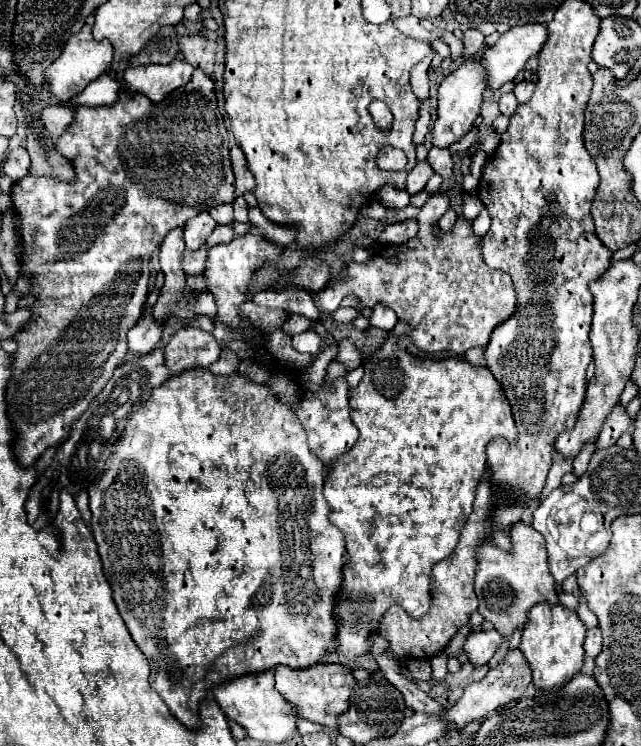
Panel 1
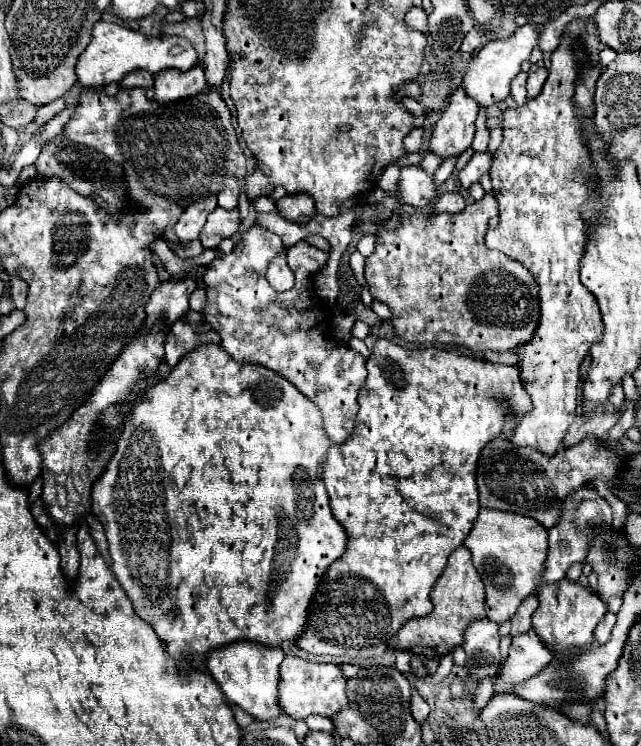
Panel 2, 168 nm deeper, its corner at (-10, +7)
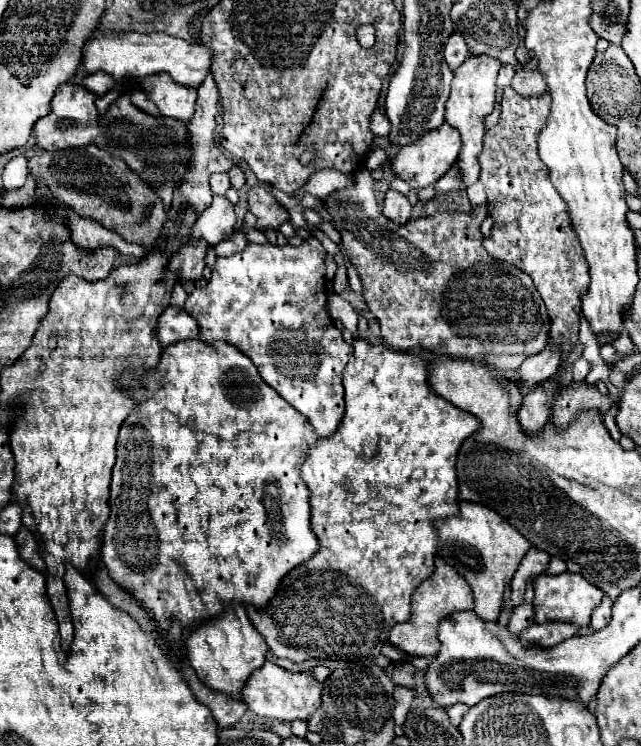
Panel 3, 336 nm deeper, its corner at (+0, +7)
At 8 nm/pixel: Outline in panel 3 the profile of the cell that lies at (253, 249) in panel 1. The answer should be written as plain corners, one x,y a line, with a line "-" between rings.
309,237
299,247
249,243
241,253
231,257
217,257
207,285
195,289
185,303
185,311
193,315
201,327
199,339
207,343
225,341
247,355
259,369
265,383
271,385
281,397
285,397
285,401
289,401
299,413
303,413
321,439
329,439
343,419
345,399
341,375
349,363
349,357
353,355
353,347
343,341
341,331
327,315
323,263
325,255
327,253
323,245
315,237

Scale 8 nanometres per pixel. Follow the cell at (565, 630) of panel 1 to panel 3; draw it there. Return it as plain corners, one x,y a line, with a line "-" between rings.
569,571
561,575
549,575
543,573
533,581
535,597
533,597
533,609
535,609
535,623
575,623
577,627
585,629
589,627
593,609
601,603
603,591
585,581
581,575
573,575

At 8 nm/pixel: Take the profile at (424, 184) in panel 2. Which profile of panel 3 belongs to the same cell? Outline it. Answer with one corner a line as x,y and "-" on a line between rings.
387,189
385,207
383,207
383,215
387,219
391,219
395,223
405,223
409,219
409,215
411,215
411,209
413,207
411,207
409,199
403,193
399,193
395,189

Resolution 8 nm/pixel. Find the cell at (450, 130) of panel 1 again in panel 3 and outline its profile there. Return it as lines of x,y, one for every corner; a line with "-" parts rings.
443,123
441,129
431,129
429,133
425,133
425,137
419,137
413,145
401,147
401,151
393,161
393,171
395,175
407,179
411,189
421,189
435,183
449,171
449,167
459,155
459,149
461,149
461,135
455,129
451,129
449,123

